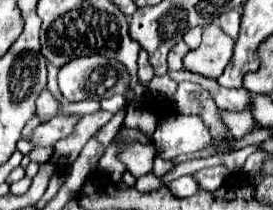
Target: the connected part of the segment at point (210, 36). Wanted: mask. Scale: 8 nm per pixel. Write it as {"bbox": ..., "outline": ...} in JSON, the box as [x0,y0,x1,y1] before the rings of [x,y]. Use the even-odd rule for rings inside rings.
{"bbox":[184,22,234,78],"outline":[[[214,22],[204,28],[202,44],[184,56],[184,70],[204,78],[218,78],[232,60],[232,48],[234,40]]]}

